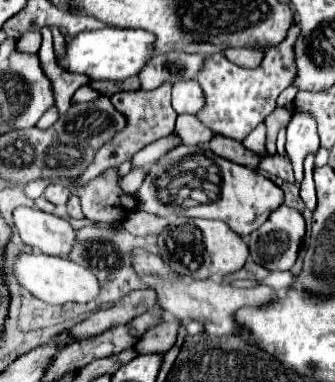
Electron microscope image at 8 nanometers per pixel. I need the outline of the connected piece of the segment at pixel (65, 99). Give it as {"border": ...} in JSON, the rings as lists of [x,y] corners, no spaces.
{"border":[[[51,62],[49,66],[43,64],[43,70],[51,80],[53,94],[55,94],[55,106],[59,108],[59,114],[65,114],[65,110],[71,104],[71,96],[75,94],[75,90],[79,90],[81,86],[91,82],[87,78],[81,78],[79,74],[69,74],[67,70],[59,70],[57,62]]]}

